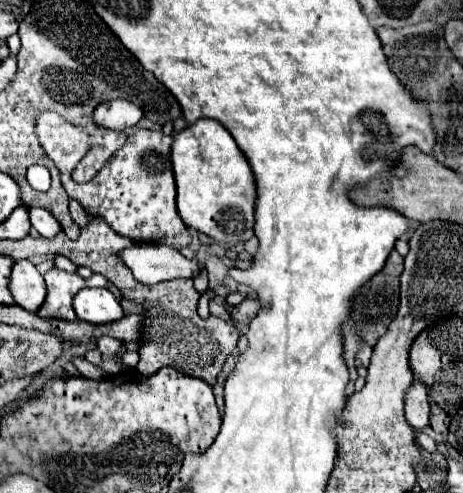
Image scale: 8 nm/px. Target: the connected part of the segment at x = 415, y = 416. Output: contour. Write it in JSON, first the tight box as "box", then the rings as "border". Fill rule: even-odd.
{"box":[405,376,429,430],"border":[[[415,376],[411,390],[405,396],[405,418],[407,422],[415,428],[421,430],[429,426],[429,402],[427,402],[427,392],[421,380]]]}

